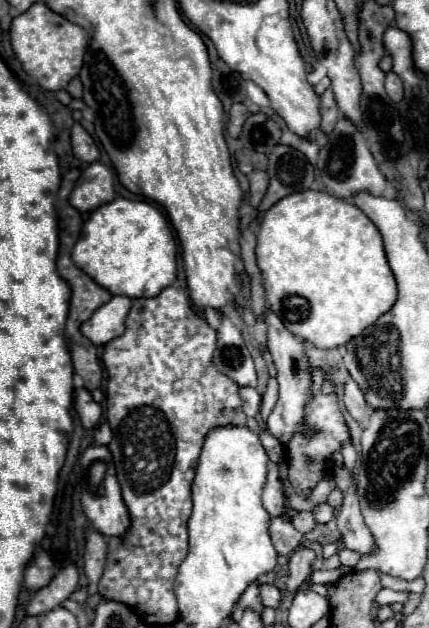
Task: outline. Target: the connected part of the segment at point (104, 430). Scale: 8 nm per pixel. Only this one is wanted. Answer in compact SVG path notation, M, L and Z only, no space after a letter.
M101 423L97 429L95 429L95 443L97 445L107 445L111 441L111 427L107 423Z

